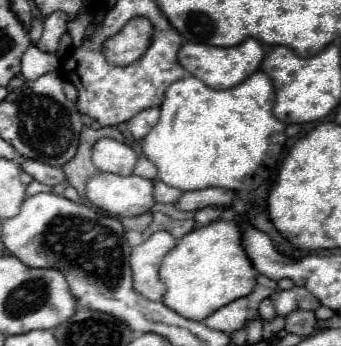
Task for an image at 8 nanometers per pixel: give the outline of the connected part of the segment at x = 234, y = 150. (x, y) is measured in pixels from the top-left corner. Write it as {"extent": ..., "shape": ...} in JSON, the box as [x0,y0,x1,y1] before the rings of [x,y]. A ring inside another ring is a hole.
{"extent":[141,71,285,191],"shape":[[[263,71],[225,91],[209,89],[187,75],[167,89],[159,123],[141,139],[141,151],[157,167],[157,177],[181,191],[207,187],[253,191],[275,175],[285,149],[285,123],[271,113],[273,103],[273,83]]]}

